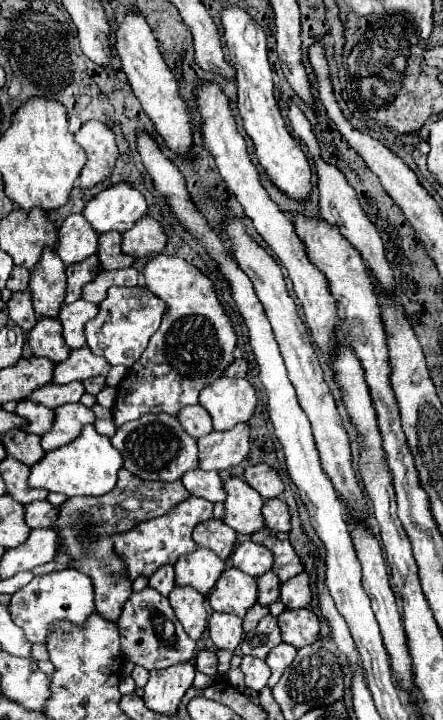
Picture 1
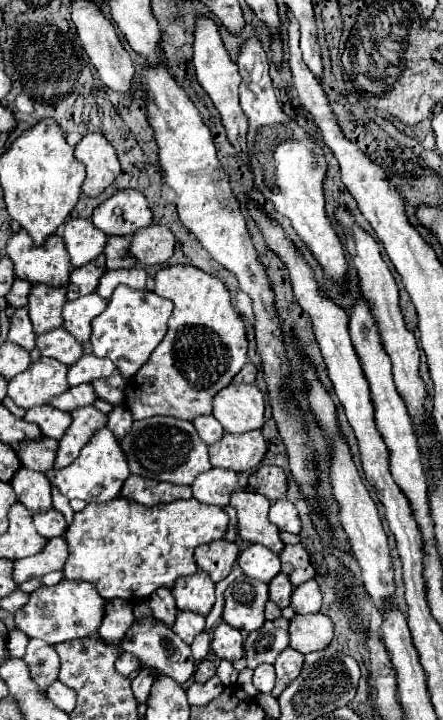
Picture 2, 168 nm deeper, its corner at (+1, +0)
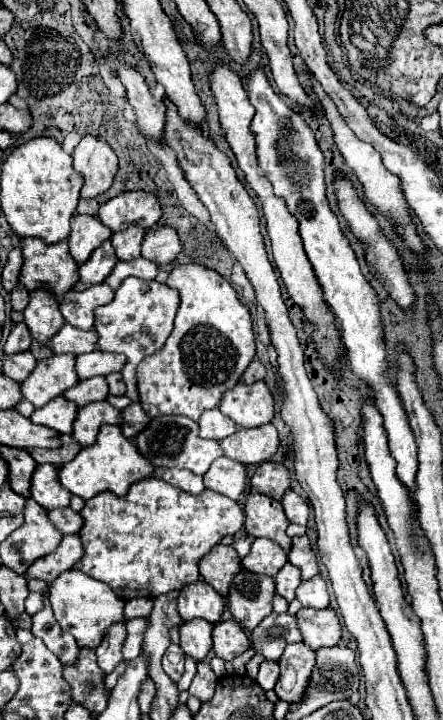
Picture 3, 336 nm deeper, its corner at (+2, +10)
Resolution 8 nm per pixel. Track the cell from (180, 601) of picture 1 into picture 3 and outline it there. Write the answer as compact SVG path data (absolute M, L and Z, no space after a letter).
M202 618L184 622L180 626L180 648L196 662L204 660L212 648L212 624Z

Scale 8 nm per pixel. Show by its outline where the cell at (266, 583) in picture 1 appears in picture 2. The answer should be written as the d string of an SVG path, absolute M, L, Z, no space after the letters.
M279 574L269 582L269 598L279 606L279 608L287 608L291 602L291 580L287 578L287 574Z

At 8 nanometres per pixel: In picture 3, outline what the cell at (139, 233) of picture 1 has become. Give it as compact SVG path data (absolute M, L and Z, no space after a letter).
M156 226L146 230L142 240L142 256L156 262L168 264L180 252L180 240L172 226Z

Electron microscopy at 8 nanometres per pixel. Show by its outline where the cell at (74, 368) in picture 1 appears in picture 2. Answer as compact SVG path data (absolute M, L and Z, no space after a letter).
M83 354L79 362L69 366L69 386L79 386L85 382L93 382L97 378L109 378L117 366L109 358L97 358L95 354Z

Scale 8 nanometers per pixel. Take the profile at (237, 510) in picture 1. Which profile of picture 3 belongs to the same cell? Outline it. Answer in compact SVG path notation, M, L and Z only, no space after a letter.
M250 490L244 498L244 530L250 536L262 536L274 540L284 550L290 548L290 538L286 536L288 520L284 516L282 504L270 496Z

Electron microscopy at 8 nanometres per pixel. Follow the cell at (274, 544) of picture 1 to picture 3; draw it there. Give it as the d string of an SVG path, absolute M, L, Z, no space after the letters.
M308 536L292 538L292 548L288 550L288 562L302 570L302 580L310 580L312 576L318 574L316 554L310 548Z

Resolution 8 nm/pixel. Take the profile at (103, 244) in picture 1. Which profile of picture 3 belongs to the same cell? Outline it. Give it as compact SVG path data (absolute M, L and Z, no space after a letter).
M126 228L122 232L112 234L112 246L116 250L118 260L134 260L140 256L140 244L142 244L144 230L142 228Z

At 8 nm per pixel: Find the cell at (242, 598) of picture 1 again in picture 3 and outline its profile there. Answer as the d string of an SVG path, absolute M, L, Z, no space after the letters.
M242 568L228 590L226 604L230 614L246 630L254 630L264 616L272 612L274 580Z

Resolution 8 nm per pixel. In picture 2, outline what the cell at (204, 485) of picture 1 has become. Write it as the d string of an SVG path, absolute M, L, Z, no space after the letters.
M211 468L193 482L193 496L199 502L215 504L215 506L227 506L229 496L237 490L237 472L223 470L223 468Z

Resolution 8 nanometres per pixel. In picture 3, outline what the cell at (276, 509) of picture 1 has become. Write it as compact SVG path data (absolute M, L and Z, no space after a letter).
M286 490L284 498L282 498L282 506L284 506L284 514L292 524L300 524L306 526L308 520L308 504L302 496L298 496L294 490Z

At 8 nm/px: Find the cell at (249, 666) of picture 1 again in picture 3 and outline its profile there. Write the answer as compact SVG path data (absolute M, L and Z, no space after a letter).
M264 660L260 664L260 670L258 670L258 684L262 690L270 690L274 688L276 680L278 680L278 662L272 662L272 660Z

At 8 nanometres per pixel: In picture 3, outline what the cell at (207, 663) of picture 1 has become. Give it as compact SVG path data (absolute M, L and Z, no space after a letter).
M202 660L202 662L198 662L198 672L196 672L196 676L194 676L192 684L190 684L190 694L200 698L202 702L206 702L206 700L212 698L216 682L218 682L218 678L212 672L210 664L206 660Z

